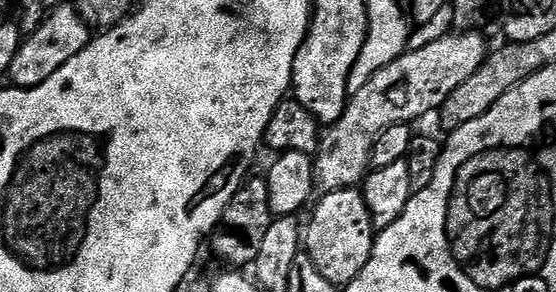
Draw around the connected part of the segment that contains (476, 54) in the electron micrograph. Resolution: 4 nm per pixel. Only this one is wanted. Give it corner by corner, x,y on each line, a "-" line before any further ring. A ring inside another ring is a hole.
451,31
444,39
436,39
436,43
420,47
420,51
406,51
394,62
376,71
360,91
350,94
344,115
340,115
338,122
321,134
318,152
313,154
315,194
321,195
361,186
368,173
370,152
379,135
388,127
414,123
417,117
422,117
433,109
434,112
441,110
444,99
448,99
448,95
452,95
452,91
456,91
456,87
460,87
464,79
469,79
474,72
480,71
487,52
486,41
478,31

